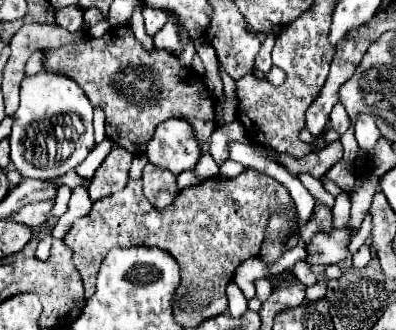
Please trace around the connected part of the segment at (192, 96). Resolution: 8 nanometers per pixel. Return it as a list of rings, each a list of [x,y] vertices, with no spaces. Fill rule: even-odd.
[[[113,28],[101,38],[85,38],[81,42],[61,46],[57,50],[45,50],[45,70],[63,74],[75,80],[83,88],[89,102],[93,106],[103,108],[107,116],[107,122],[105,122],[107,138],[121,144],[133,154],[143,154],[147,150],[149,140],[153,138],[155,126],[159,126],[161,122],[169,118],[185,118],[187,122],[191,122],[199,142],[207,142],[211,132],[217,126],[215,124],[215,98],[207,92],[203,80],[197,74],[193,74],[193,70],[185,68],[179,62],[179,58],[167,50],[156,49],[151,53],[147,52],[134,36],[117,38],[117,30]]]

